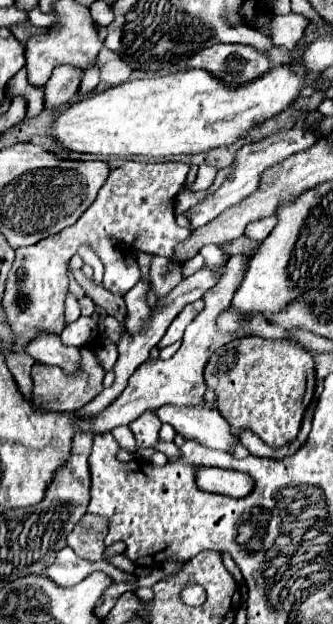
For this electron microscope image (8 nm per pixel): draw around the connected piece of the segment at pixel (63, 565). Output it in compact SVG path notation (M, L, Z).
M69 546L59 551L55 563L45 571L45 575L49 579L53 579L57 585L69 587L69 585L83 581L87 575L94 571L107 573L115 583L134 582L136 579L134 574L125 573L105 560L92 562L81 559Z

